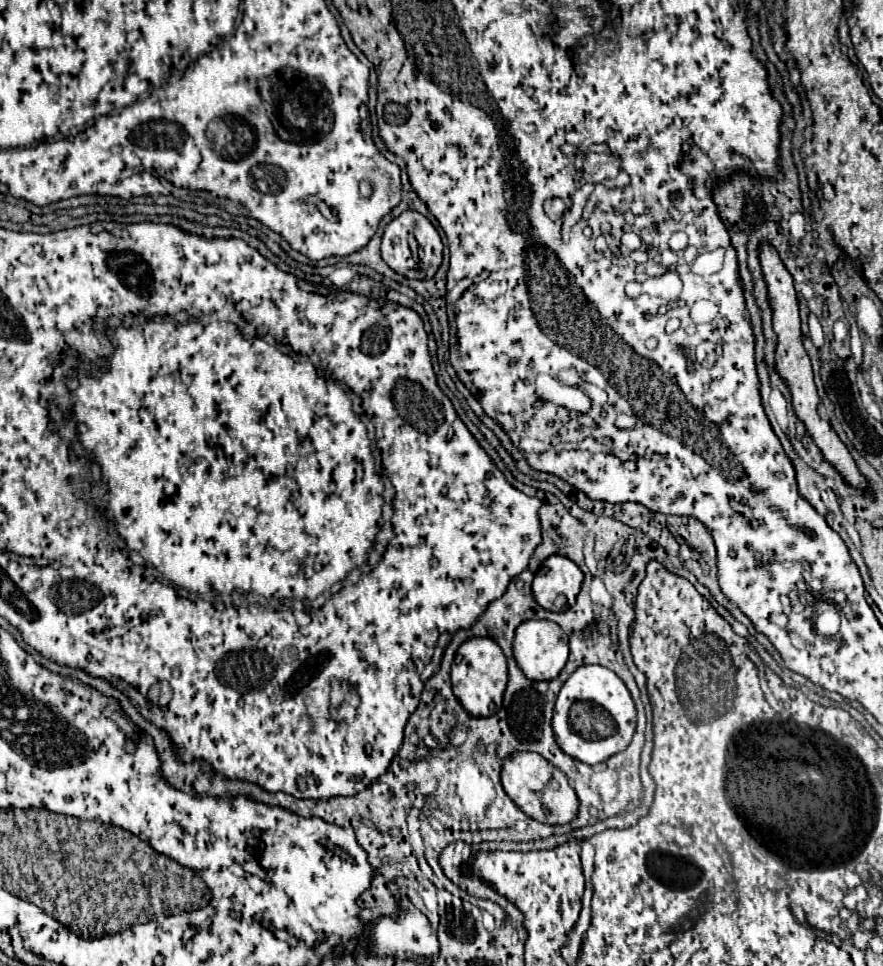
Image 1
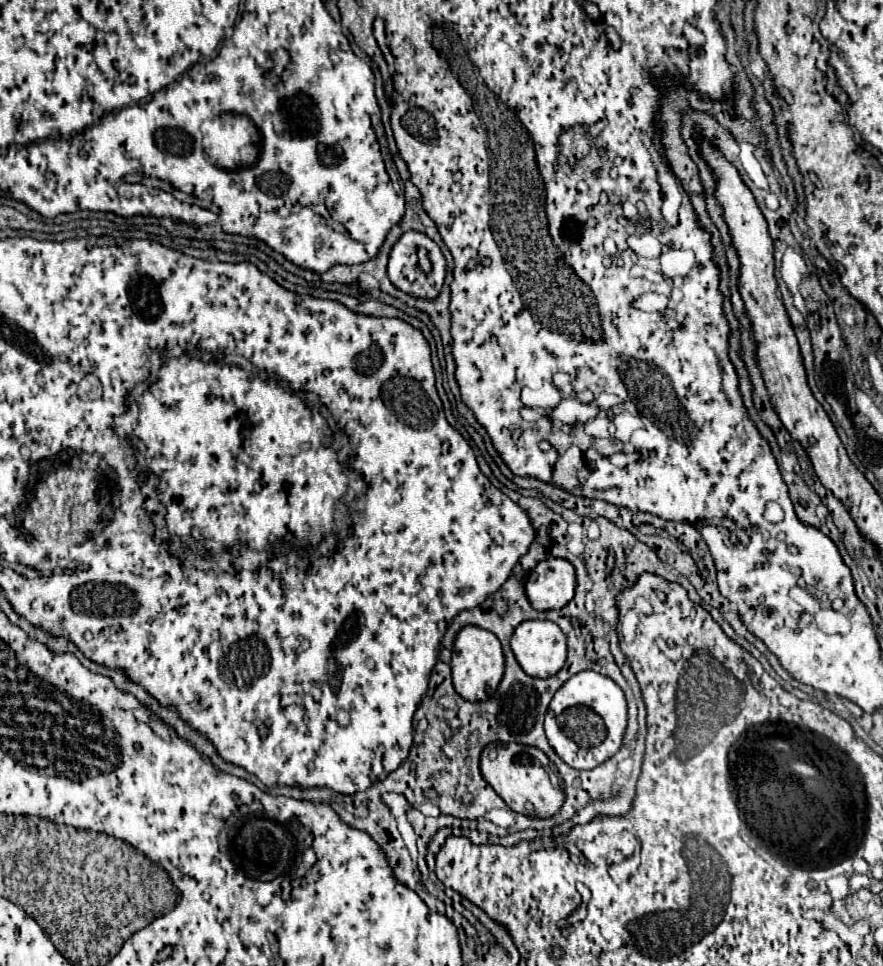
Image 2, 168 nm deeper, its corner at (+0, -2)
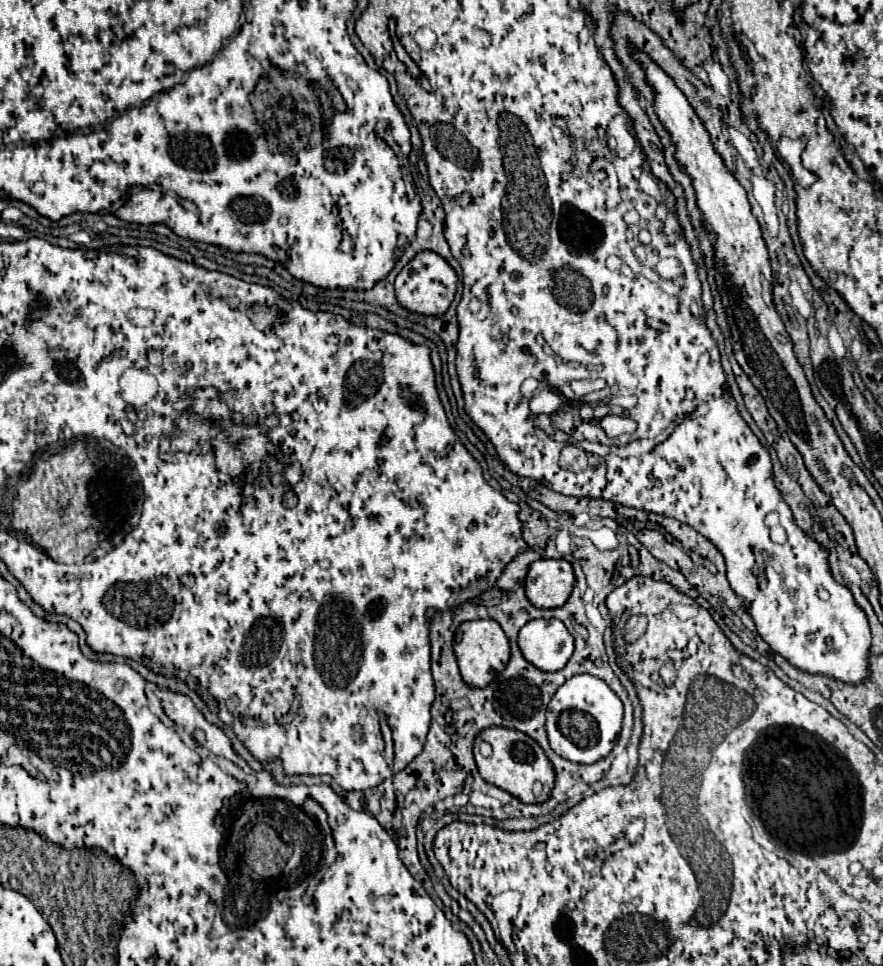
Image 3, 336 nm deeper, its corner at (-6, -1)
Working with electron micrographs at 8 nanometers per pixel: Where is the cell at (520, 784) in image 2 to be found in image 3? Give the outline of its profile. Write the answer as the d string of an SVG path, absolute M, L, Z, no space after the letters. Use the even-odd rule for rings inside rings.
M491 726L491 728L485 728L483 732L479 732L479 736L475 738L475 744L473 744L473 754L475 754L475 762L477 762L477 768L479 768L479 774L485 782L517 796L519 800L523 800L525 804L535 804L535 802L545 802L549 798L549 792L553 788L553 782L555 782L555 772L553 772L553 766L551 762L547 760L545 752L541 750L541 746L529 738L527 734L519 732L519 730L511 730L511 728L503 728L503 726ZM481 742L489 742L491 748L493 748L493 754L489 758L481 756L479 752L479 744ZM535 780L539 780L543 784L543 792L535 798Z

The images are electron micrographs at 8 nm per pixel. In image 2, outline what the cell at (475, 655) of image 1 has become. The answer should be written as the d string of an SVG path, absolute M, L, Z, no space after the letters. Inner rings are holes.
M475 625L463 627L455 639L451 671L453 671L453 687L463 699L473 703L487 701L497 691L505 671L505 659L503 659L503 649L499 639L491 631L485 631Z

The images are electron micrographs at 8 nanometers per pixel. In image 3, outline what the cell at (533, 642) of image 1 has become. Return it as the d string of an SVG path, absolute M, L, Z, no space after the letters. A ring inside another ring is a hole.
M557 618L531 620L519 630L519 648L535 668L557 672L573 654L573 636Z

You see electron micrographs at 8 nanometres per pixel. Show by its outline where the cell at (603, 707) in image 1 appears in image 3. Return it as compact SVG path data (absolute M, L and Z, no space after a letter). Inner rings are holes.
M579 674L567 680L551 698L545 716L545 730L555 754L577 764L593 764L605 758L617 744L621 732L623 704L617 694L591 674Z

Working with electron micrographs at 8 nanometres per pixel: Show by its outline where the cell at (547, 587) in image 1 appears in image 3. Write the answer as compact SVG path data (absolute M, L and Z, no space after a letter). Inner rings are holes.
M537 560L529 566L525 594L535 608L559 608L567 602L573 584L575 574L567 560Z

